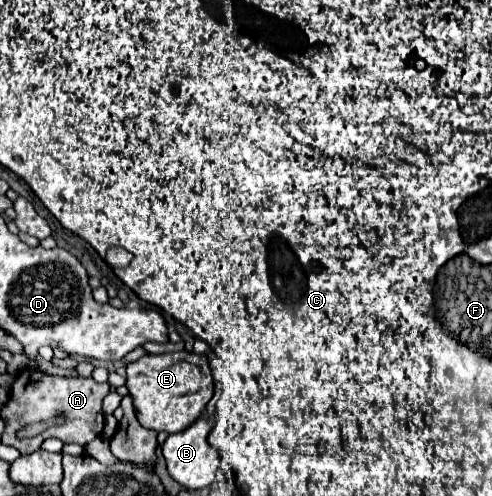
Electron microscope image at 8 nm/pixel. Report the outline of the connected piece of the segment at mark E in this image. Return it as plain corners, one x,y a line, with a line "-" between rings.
188,351
144,355
138,361
128,363
126,371
128,393
134,399
138,421
146,429
180,433
200,417
214,395
214,379
206,355
196,355

